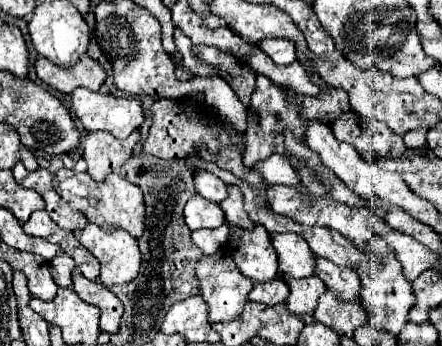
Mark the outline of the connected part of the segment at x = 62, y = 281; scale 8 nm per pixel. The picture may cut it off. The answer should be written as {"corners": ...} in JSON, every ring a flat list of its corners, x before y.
{"corners":[[62,253,60,257,52,259,50,261,50,273,52,273,52,279,56,281,58,287,72,287,72,279,70,279,70,273,74,269,74,259,68,257,66,253]]}

